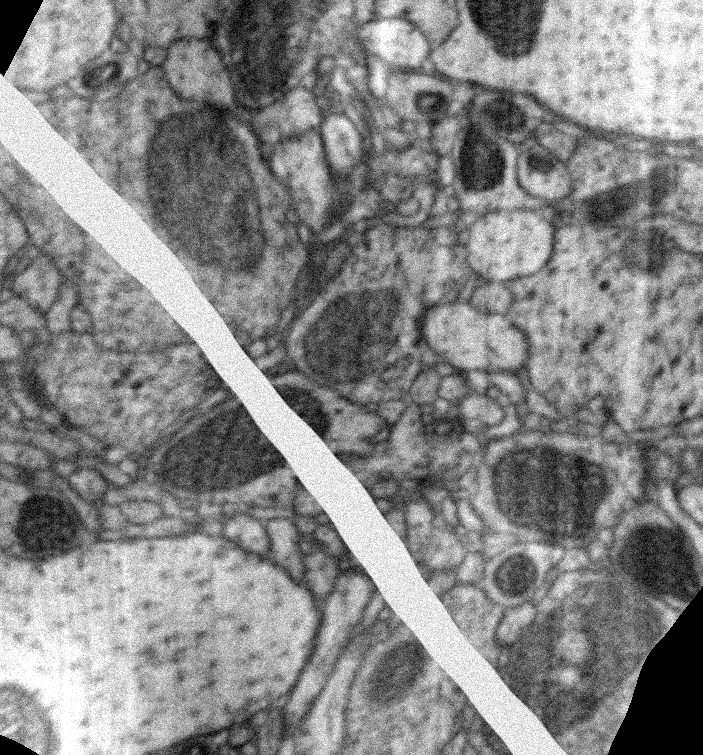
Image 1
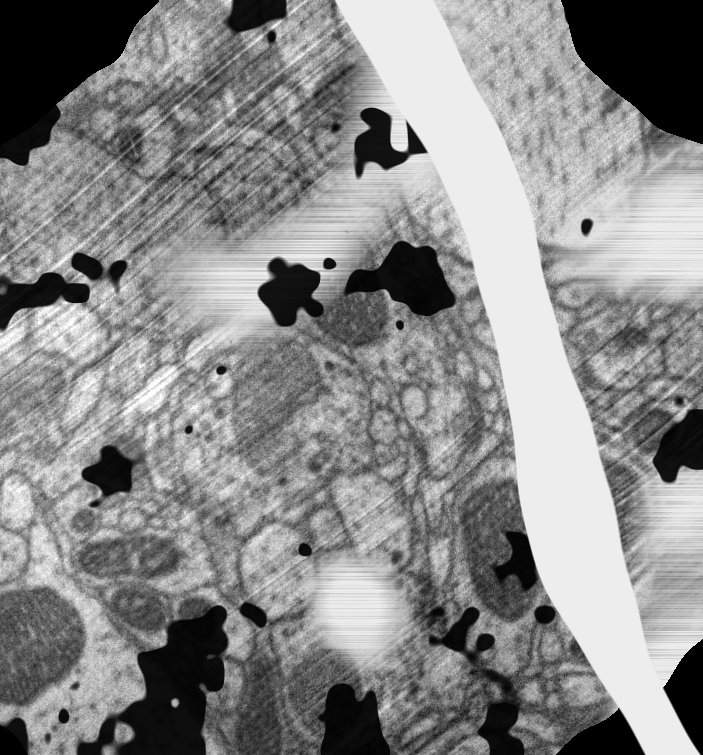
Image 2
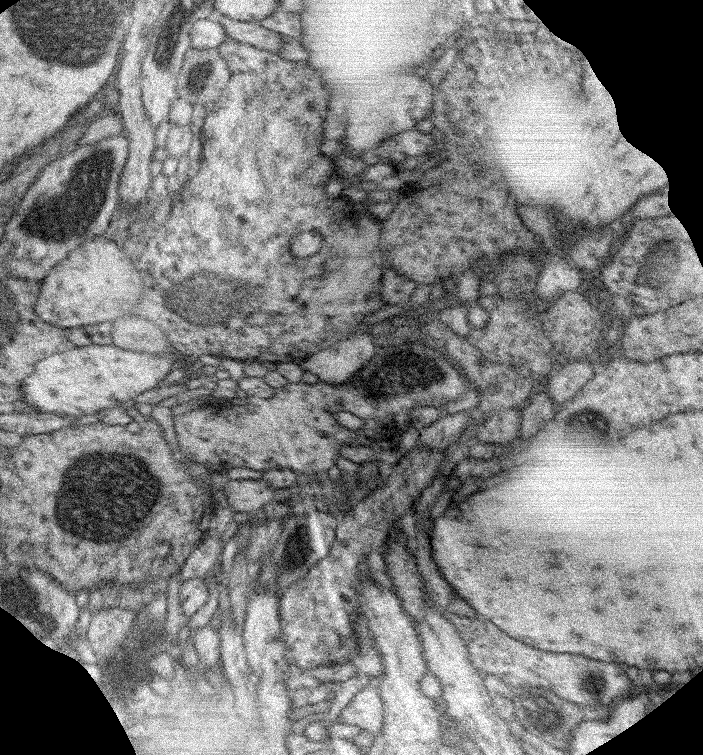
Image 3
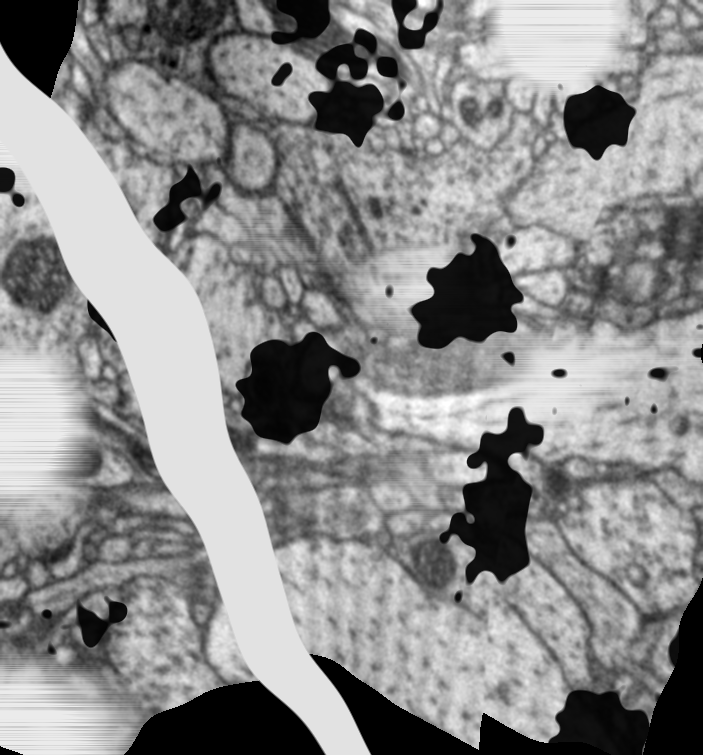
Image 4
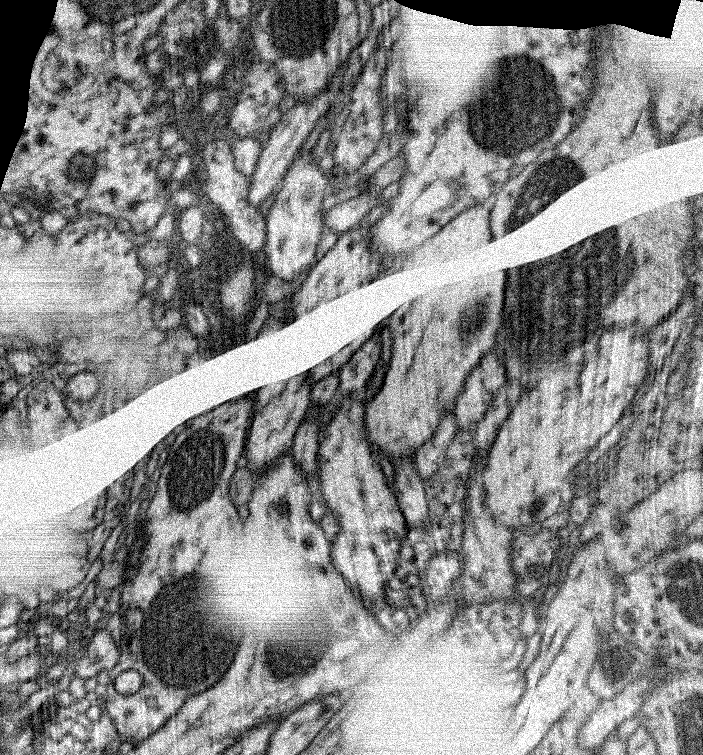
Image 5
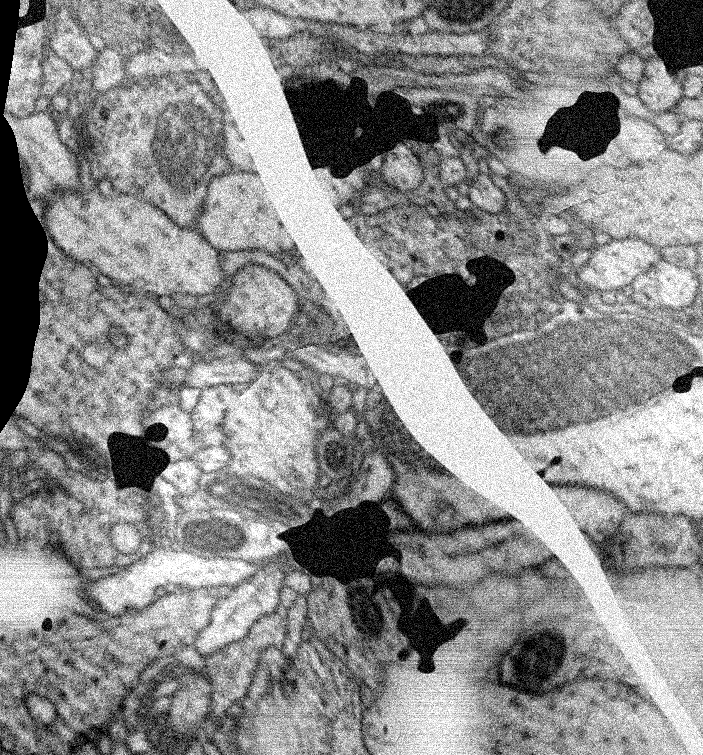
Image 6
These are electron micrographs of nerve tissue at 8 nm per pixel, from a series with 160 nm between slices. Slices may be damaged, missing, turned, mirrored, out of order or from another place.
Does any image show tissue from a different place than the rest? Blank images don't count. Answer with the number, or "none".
5

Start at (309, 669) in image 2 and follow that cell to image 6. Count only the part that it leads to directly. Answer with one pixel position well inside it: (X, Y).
(169, 143)

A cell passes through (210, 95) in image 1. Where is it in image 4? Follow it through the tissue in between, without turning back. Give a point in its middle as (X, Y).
(523, 249)

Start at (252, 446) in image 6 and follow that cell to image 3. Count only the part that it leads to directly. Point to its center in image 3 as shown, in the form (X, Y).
(293, 430)

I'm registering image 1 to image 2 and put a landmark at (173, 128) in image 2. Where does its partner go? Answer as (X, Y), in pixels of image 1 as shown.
(38, 339)

